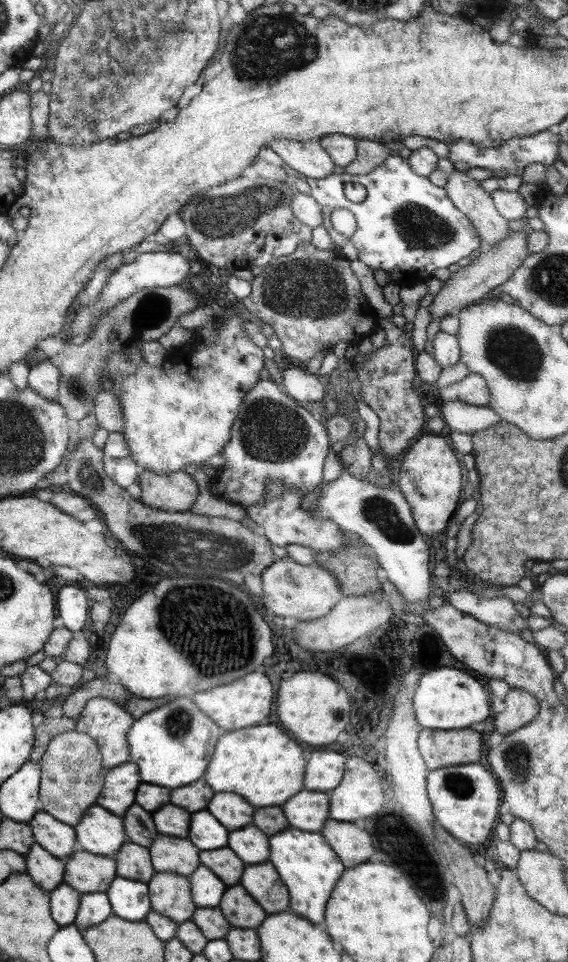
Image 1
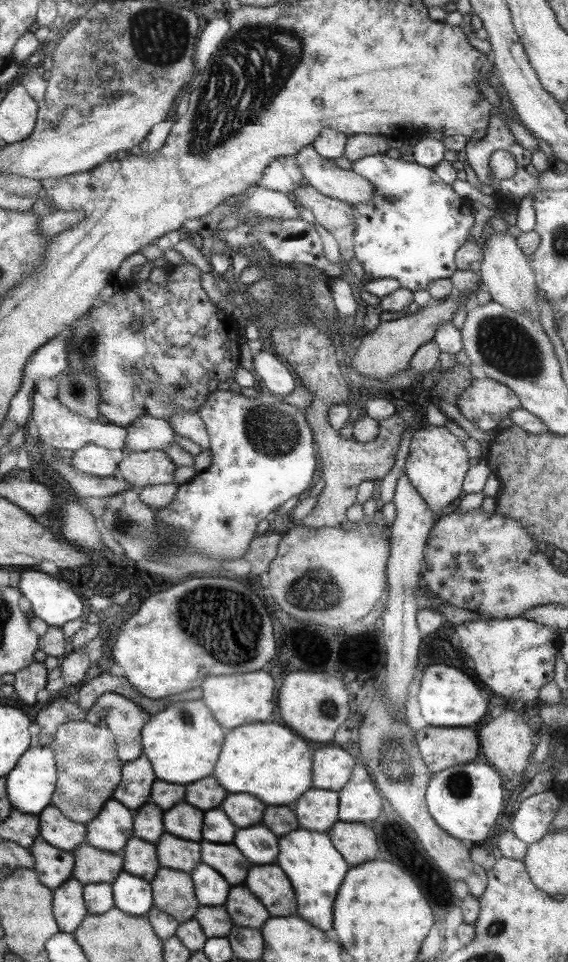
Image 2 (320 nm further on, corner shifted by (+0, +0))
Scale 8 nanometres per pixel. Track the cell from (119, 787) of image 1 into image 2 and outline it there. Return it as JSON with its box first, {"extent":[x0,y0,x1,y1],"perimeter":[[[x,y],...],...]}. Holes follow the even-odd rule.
{"extent":[114,754,155,811],"perimeter":[[[141,754],[139,758],[124,764],[122,782],[114,799],[125,804],[129,810],[135,811],[150,801],[155,781],[150,760]]]}

